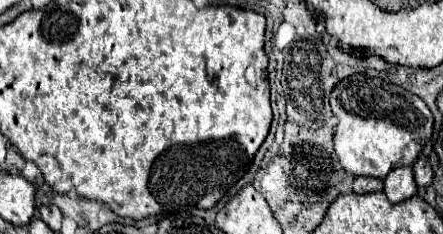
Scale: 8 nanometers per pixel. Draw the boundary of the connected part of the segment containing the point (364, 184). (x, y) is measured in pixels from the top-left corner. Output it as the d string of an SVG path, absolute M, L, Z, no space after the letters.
M356 177L354 179L354 193L374 193L382 189L384 189L382 179L376 179L376 177Z

